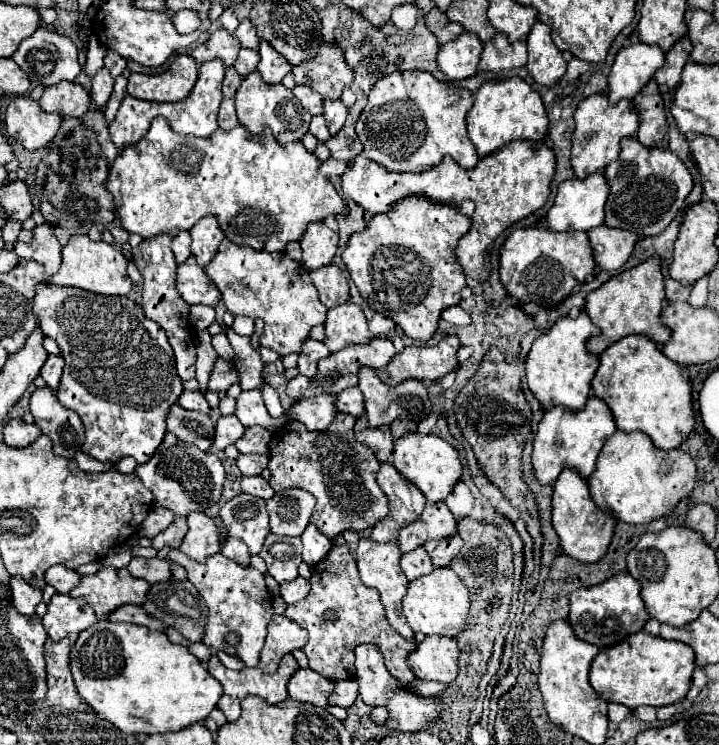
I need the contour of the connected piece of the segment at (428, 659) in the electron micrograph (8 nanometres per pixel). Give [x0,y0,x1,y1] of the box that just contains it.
[408,636,458,684]

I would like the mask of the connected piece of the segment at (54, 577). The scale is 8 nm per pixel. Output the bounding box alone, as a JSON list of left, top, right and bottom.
[44,564,82,594]

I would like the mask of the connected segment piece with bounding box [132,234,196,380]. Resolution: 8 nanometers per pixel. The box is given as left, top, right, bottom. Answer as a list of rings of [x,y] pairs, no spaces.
[[[166,234],[142,240],[142,244],[132,250],[132,260],[144,276],[142,310],[150,320],[158,322],[164,328],[168,342],[176,354],[178,376],[182,380],[192,380],[194,378],[194,364],[196,364],[196,346],[194,346],[190,318],[188,318],[190,306],[182,300],[182,296],[178,296],[178,290],[176,290],[176,260],[174,260],[174,254],[170,250],[170,240],[172,238]]]

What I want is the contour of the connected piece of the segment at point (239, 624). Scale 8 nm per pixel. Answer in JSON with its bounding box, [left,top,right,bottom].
[168,550,274,666]

